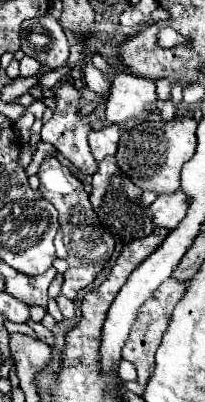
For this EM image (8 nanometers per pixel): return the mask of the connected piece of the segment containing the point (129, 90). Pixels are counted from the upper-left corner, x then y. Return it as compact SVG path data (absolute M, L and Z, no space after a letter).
M100 53L92 57L94 65L112 77L112 87L106 103L106 121L124 125L126 121L144 123L148 119L146 105L156 101L156 85L154 81L124 73L108 63L108 59Z

